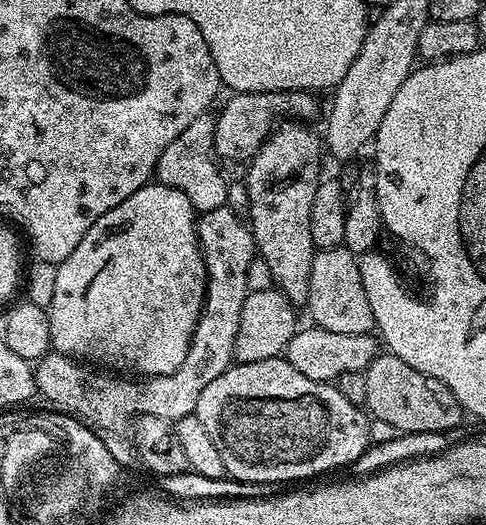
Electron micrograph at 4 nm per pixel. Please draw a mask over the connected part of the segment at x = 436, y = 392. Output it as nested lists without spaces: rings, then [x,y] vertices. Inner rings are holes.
[[[378,353],[375,361],[371,361],[371,365],[364,373],[367,381],[367,401],[364,406],[367,408],[368,414],[376,422],[378,419],[379,422],[394,427],[397,430],[394,432],[404,433],[406,436],[433,435],[436,431],[455,430],[460,425],[461,418],[466,418],[465,408],[461,406],[455,393],[451,393],[451,389],[447,389],[447,385],[443,385],[443,381],[439,381],[435,377],[427,377],[427,373],[419,373],[419,369],[411,369],[411,365],[407,365],[407,361],[403,361],[399,357],[388,353]]]

